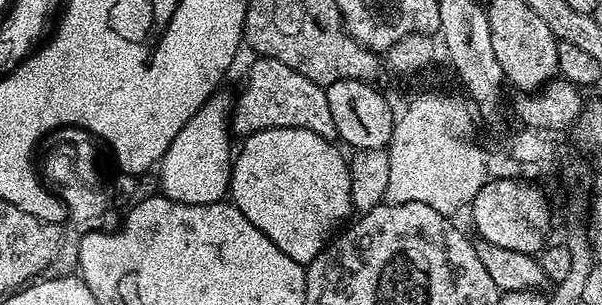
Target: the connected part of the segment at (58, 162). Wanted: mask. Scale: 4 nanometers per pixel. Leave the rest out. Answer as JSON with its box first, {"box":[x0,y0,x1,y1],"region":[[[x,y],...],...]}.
{"box":[40,127,108,278],"region":[[[70,127],[56,129],[50,136],[51,140],[58,142],[50,147],[44,154],[40,174],[47,186],[59,196],[66,205],[68,218],[61,231],[58,250],[54,258],[48,264],[50,278],[75,275],[79,269],[79,251],[82,246],[82,238],[97,224],[100,217],[108,208],[108,196],[99,186],[88,177],[92,170],[89,164],[96,160],[96,150],[93,147],[95,141],[87,129]]]}

